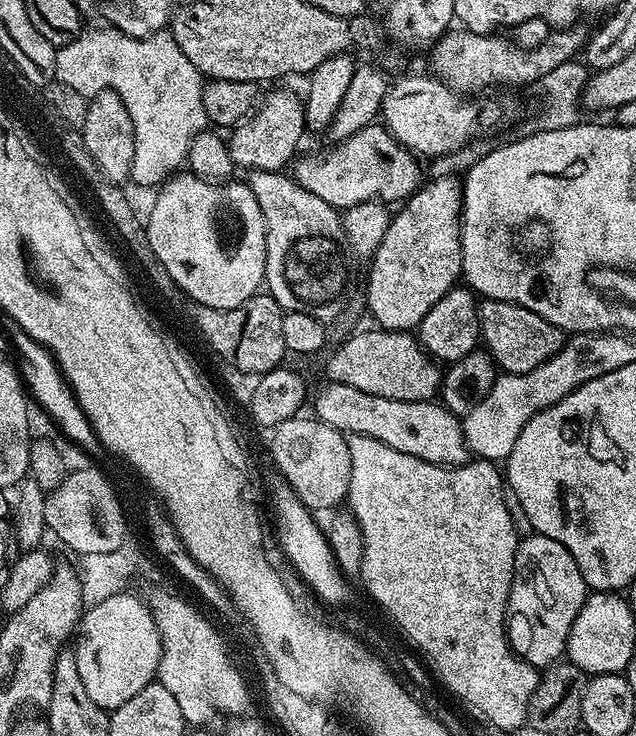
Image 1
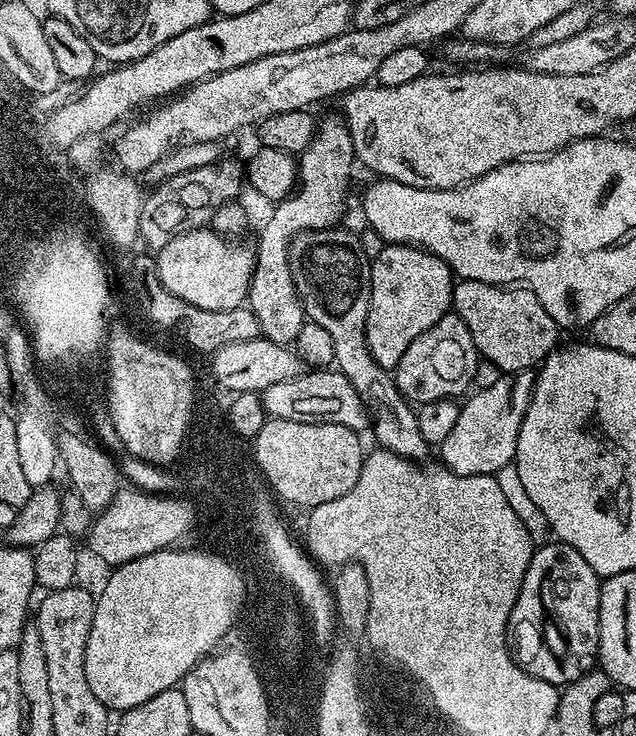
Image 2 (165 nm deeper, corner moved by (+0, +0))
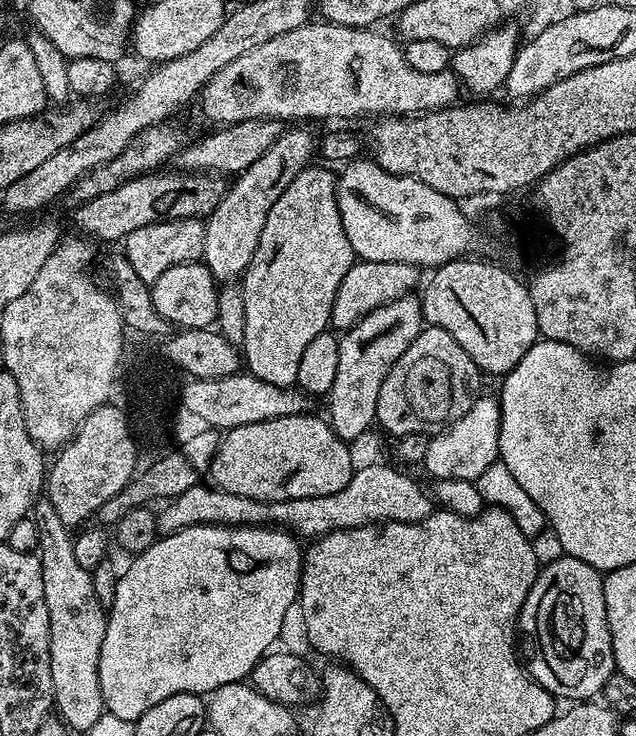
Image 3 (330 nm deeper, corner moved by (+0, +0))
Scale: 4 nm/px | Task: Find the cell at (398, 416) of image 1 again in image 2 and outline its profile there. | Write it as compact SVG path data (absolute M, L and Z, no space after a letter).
M308 370L290 382L274 382L262 394L265 413L273 420L306 422L307 424L337 424L364 430L369 427L368 409L354 386L338 370Z

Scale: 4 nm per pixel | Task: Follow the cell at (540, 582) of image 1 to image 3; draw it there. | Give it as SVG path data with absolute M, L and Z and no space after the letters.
M563 555L537 571L534 586L526 594L526 602L518 621L518 648L526 661L532 679L564 702L588 702L603 693L608 679L616 671L616 659L606 618L604 576L594 566L570 555Z

